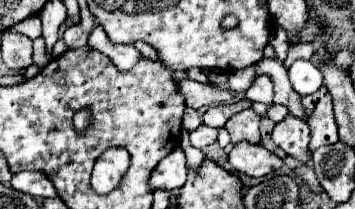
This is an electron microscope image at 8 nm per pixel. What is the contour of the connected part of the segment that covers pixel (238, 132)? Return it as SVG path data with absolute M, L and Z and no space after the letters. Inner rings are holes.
M253 108L241 110L235 116L231 116L229 122L225 124L225 128L231 134L231 144L237 144L241 140L247 140L251 144L257 144L261 140L259 122L261 122L261 116L255 114Z

